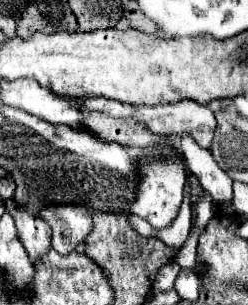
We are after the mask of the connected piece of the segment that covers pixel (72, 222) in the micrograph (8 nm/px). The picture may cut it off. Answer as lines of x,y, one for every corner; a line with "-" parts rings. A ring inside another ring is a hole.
51,207
39,211
39,217
51,225
51,245
59,253
71,253
89,233
91,215
83,207

